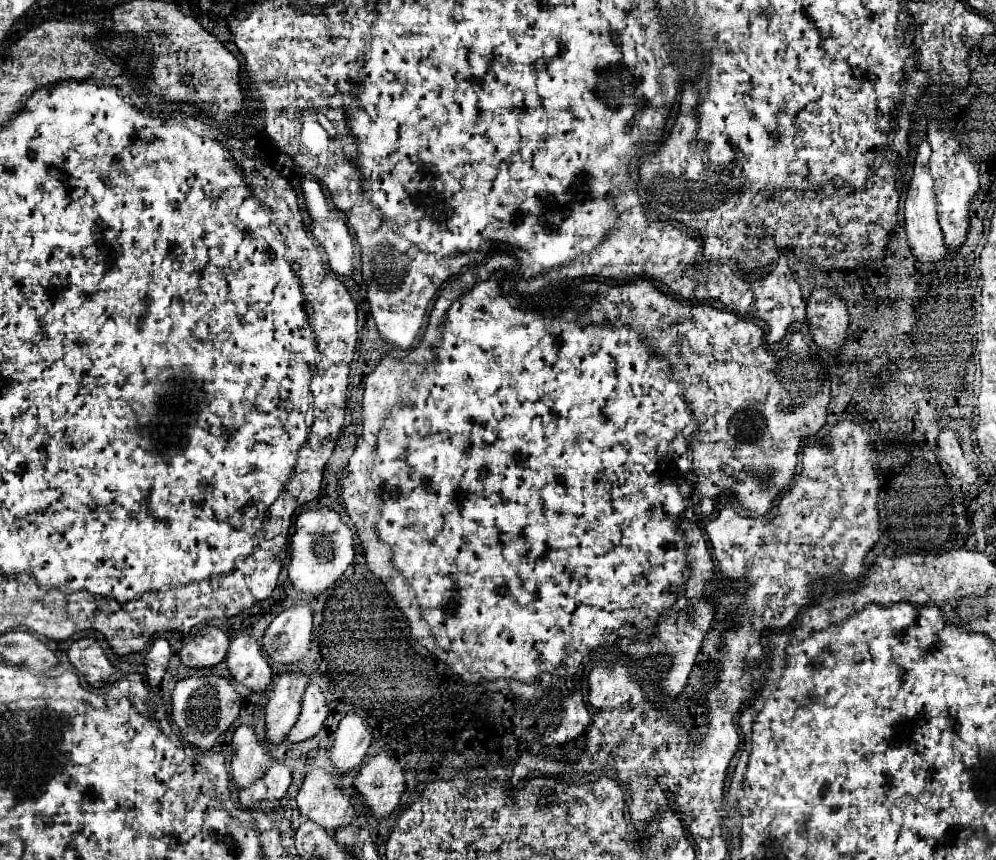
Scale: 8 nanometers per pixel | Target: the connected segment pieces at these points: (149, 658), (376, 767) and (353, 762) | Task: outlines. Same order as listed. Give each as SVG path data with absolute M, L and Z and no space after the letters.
M156 638L144 658L146 664L146 676L150 686L158 686L166 668L168 668L168 660L170 660L172 652L170 652L170 644L166 638Z
M380 750L364 762L356 774L354 788L364 796L364 804L370 806L378 820L386 818L404 792L404 770L396 754Z
M362 710L350 712L340 720L340 726L334 734L332 762L340 774L362 764L366 750L372 740L372 728L368 726L368 714Z

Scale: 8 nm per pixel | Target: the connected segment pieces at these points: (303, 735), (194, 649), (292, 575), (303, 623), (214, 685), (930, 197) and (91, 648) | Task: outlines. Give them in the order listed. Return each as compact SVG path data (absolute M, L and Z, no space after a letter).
M310 684L302 700L300 718L294 724L288 738L284 738L284 742L302 742L312 738L324 726L324 720L328 718L328 714L330 714L330 708L322 688L318 684Z
M216 626L200 628L180 650L180 660L192 668L212 668L226 658L230 640Z
M324 506L304 510L296 518L296 532L292 536L290 546L292 546L292 560L288 568L288 578L294 584L294 588L306 596L320 594L328 586L332 586L344 574L344 570L354 562L356 554L354 530L346 522L342 522L338 512Z
M300 598L294 606L280 612L262 638L266 654L280 664L296 664L310 646L314 612L310 602Z
M198 670L194 676L178 680L172 692L172 720L180 728L182 736L198 748L212 748L238 718L240 706L242 694L236 690L234 682L218 676L214 670Z
M920 132L920 144L918 144L918 156L914 164L914 176L908 188L906 196L906 206L904 206L904 220L906 220L906 234L908 234L908 244L912 248L912 254L920 260L940 260L946 254L944 246L944 236L938 224L938 212L936 212L936 194L934 194L934 178L930 174L930 144L926 144L924 134Z
M94 636L74 640L68 650L68 660L90 686L104 686L114 672L114 666L106 658L100 642Z

